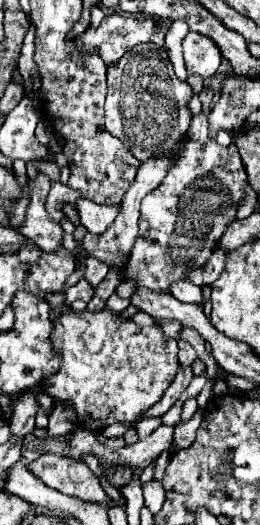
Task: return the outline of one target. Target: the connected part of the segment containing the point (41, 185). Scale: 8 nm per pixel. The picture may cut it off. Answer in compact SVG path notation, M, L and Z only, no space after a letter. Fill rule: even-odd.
M39 173L33 179L33 193L27 209L27 219L25 219L25 225L19 229L25 237L29 237L45 251L53 251L63 245L63 227L59 223L53 223L45 211L49 185L51 181L45 173Z

